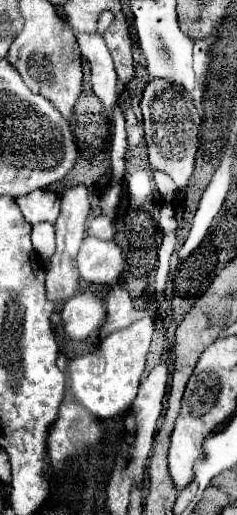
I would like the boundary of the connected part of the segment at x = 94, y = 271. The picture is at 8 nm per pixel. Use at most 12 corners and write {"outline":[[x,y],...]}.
{"outline":[[95,236],[81,242],[81,278],[93,284],[117,284],[125,268],[115,242]]}

